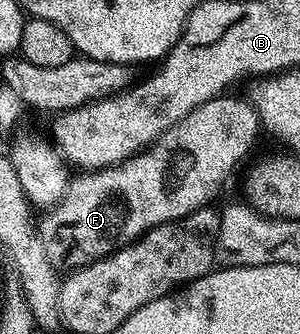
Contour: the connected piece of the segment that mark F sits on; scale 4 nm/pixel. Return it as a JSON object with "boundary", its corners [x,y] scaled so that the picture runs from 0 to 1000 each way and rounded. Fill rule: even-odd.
{"boundary":[[[743,284],[693,296],[693,308],[667,308],[600,368],[560,380],[470,458],[430,470],[363,506],[287,512],[230,545],[220,587],[177,626],[137,653],[133,701],[140,719],[197,784],[223,781],[233,799],[270,799],[333,769],[353,769],[383,746],[430,734],[437,722],[473,707],[520,674],[553,662],[593,662],[650,638],[657,626],[683,626],[700,599],[740,566],[740,551],[767,530],[767,515],[820,470],[820,455],[847,434],[867,401],[860,329],[830,299],[807,290]]]}

